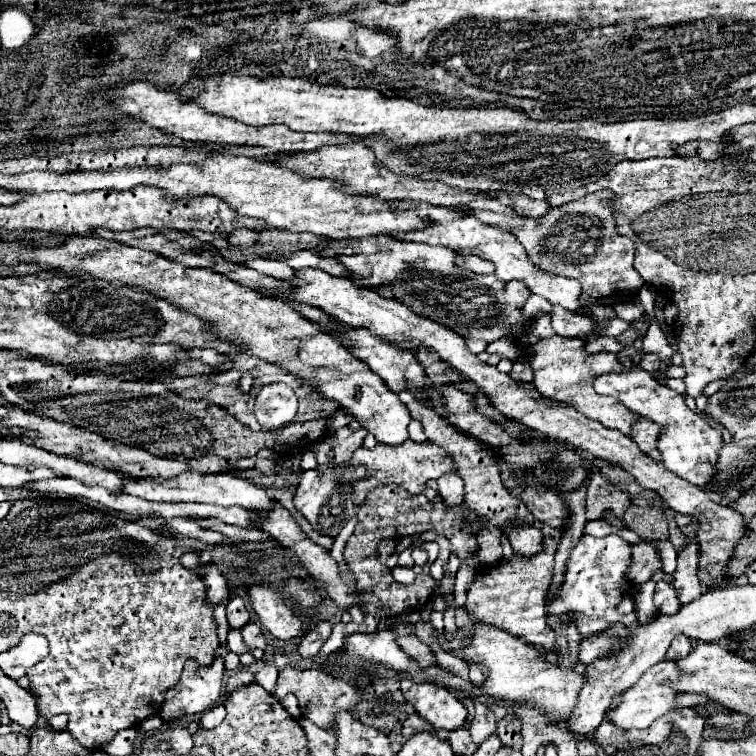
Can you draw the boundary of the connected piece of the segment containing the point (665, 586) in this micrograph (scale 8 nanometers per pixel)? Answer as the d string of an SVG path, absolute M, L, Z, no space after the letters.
M658 581L656 583L656 593L654 593L654 605L658 609L658 613L678 613L680 609L680 603L678 603L678 595L674 591L674 587L666 581Z

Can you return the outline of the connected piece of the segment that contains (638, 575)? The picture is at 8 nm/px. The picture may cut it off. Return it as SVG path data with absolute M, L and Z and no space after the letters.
M648 549L644 553L634 553L632 563L626 569L626 579L632 581L634 585L640 585L648 581L658 569L660 569L660 559L654 549Z

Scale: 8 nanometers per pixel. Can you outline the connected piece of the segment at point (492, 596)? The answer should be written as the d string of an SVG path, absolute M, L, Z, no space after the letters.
M542 525L542 551L532 557L514 555L508 561L500 561L494 567L482 567L476 581L468 587L468 599L464 603L466 611L480 623L498 627L532 645L542 645L544 649L554 649L554 631L546 625L546 593L552 581L552 567L556 547L560 543L562 531Z

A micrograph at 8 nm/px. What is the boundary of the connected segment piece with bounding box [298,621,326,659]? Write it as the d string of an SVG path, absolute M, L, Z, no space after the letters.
M318 623L308 635L302 637L300 645L298 645L298 651L302 655L302 659L306 657L314 657L318 651L320 651L320 645L326 641L326 623Z

